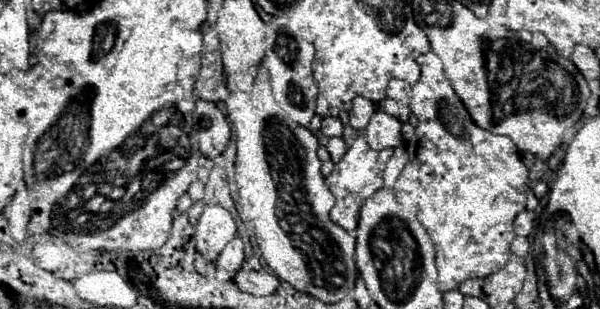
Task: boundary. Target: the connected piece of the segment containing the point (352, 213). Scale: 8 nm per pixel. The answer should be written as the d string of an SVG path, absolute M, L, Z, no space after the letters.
M358 136L352 146L346 150L346 154L336 162L336 168L330 176L326 176L326 182L330 186L330 190L334 192L336 196L336 206L332 208L330 212L330 218L340 224L344 230L352 232L356 228L356 222L358 222L358 212L360 212L360 206L362 202L372 194L376 192L378 188L382 188L382 170L384 170L384 164L378 160L376 152L366 144L366 140L362 136Z

